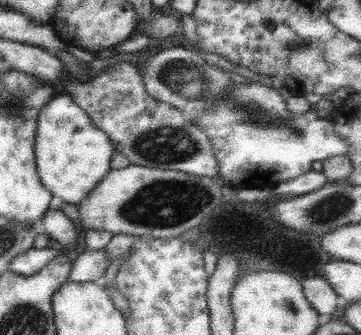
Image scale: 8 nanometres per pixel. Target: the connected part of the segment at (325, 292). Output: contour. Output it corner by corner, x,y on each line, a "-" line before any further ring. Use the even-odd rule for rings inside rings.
322,277
307,278
302,281
305,298
318,314
331,314
342,304
340,296
333,287

